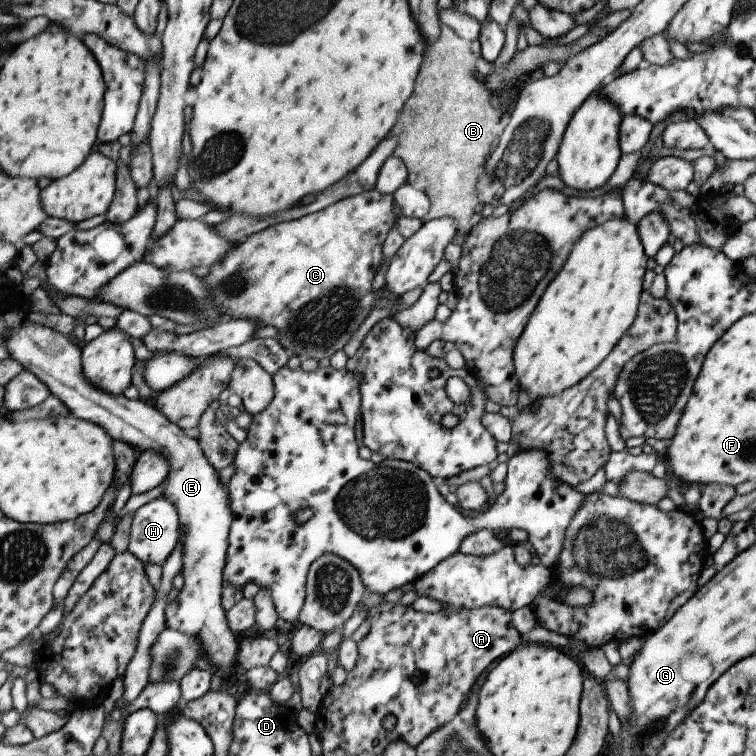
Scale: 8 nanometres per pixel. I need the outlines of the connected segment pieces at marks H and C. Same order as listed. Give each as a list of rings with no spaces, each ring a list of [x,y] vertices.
[[[159,496],[133,512],[126,550],[143,565],[161,566],[171,554],[174,544],[179,540],[179,532],[180,528],[174,504]]]
[[[374,188],[372,191],[363,191],[355,196],[338,200],[336,203],[330,204],[320,211],[302,216],[300,219],[274,224],[248,236],[242,243],[233,245],[219,260],[210,264],[208,274],[201,278],[200,281],[208,291],[212,304],[224,317],[224,320],[241,319],[253,321],[259,326],[273,326],[277,330],[276,341],[289,357],[295,355],[300,361],[307,360],[307,358],[315,358],[317,361],[321,360],[321,358],[330,359],[333,353],[342,350],[343,346],[347,344],[347,340],[355,334],[355,330],[361,326],[361,322],[367,318],[367,314],[373,309],[375,300],[379,300],[379,298],[386,298],[391,302],[400,300],[396,294],[393,294],[390,290],[385,290],[385,288],[380,288],[376,291],[371,290],[371,280],[373,280],[373,276],[383,261],[381,244],[383,244],[387,232],[391,230],[396,222],[393,205],[394,198],[392,194],[381,194]]]

